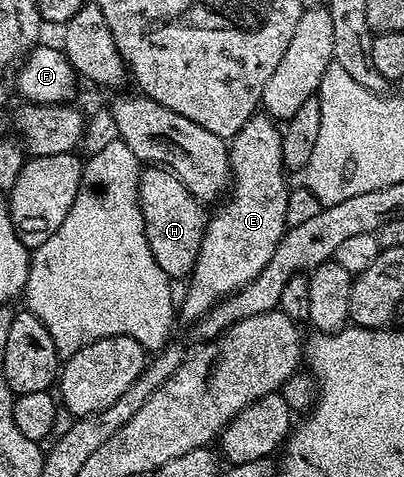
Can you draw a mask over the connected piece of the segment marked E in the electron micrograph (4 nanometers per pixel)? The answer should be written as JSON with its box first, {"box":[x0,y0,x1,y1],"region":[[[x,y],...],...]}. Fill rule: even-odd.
{"box":[180,113,290,324],"region":[[[255,113],[244,128],[229,139],[228,149],[232,189],[217,207],[219,210],[209,215],[200,256],[185,283],[186,295],[180,298],[180,318],[187,324],[197,322],[217,302],[256,280],[256,276],[264,272],[268,260],[272,260],[272,252],[276,252],[288,229],[286,217],[290,190],[286,186],[288,174],[282,165],[279,123],[265,113]]]}

